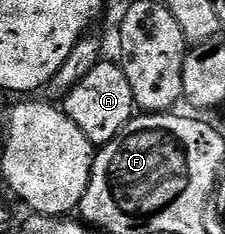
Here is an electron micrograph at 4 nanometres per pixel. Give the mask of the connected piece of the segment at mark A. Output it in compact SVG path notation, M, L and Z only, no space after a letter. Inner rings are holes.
M103 60L80 80L71 90L65 93L66 103L64 109L66 115L88 136L88 140L96 148L107 146L113 138L126 126L129 126L131 118L135 117L136 107L132 96L132 84L128 84L128 76L124 76L121 65L117 61Z

